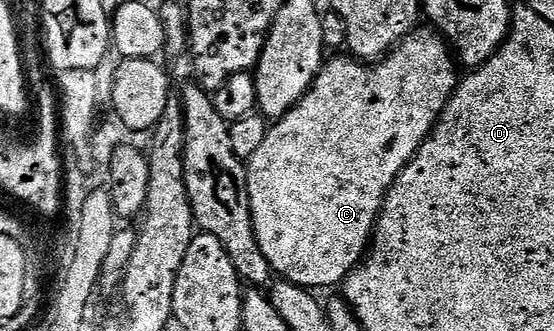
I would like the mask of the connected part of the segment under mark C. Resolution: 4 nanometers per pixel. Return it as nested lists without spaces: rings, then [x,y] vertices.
[[[417,29],[412,34],[406,35],[396,47],[390,50],[388,55],[372,65],[366,65],[352,57],[333,60],[330,58],[313,79],[313,84],[309,86],[306,95],[282,119],[276,120],[270,126],[267,137],[263,137],[263,145],[259,145],[256,153],[247,160],[250,209],[253,214],[254,233],[257,237],[258,247],[262,250],[262,255],[269,262],[272,270],[289,283],[310,289],[333,287],[336,283],[337,286],[344,284],[347,276],[357,267],[369,250],[373,228],[377,226],[377,218],[381,216],[381,206],[385,203],[387,193],[393,188],[393,182],[397,180],[401,170],[417,156],[417,151],[433,132],[434,125],[445,112],[450,97],[457,90],[459,67],[449,50],[448,43],[436,30],[421,30]]]

